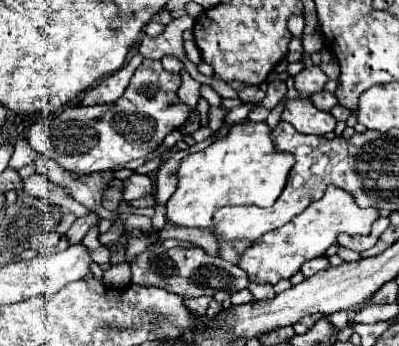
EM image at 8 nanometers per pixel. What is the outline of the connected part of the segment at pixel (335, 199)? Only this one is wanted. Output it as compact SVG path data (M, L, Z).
M328 186L324 196L312 202L302 214L292 218L282 228L264 234L254 242L240 260L240 268L248 272L252 282L268 282L276 284L282 278L290 278L292 274L300 272L300 266L306 260L324 256L326 250L338 242L340 234L350 236L368 236L372 224L380 218L380 212L374 208L362 208L354 202L354 196L338 186Z

